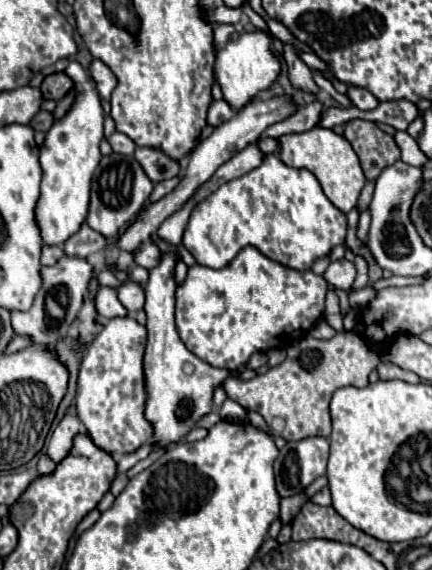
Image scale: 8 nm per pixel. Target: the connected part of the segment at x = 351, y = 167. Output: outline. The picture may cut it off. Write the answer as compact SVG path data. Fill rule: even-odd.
M312 128L308 132L300 132L300 134L286 134L278 140L282 144L282 150L280 150L282 162L286 166L292 166L292 168L310 170L318 178L326 198L340 212L348 214L356 206L358 196L360 196L360 192L366 184L366 176L360 168L356 152L344 140L344 136L338 136L338 134L334 134L332 130L326 130L326 128Z

